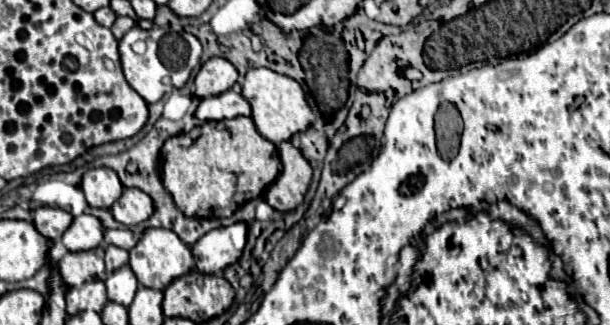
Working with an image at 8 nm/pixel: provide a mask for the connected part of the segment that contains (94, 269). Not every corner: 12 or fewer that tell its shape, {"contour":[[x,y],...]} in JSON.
{"contour":[[103,248],[67,252],[59,262],[73,288],[105,278]]}

